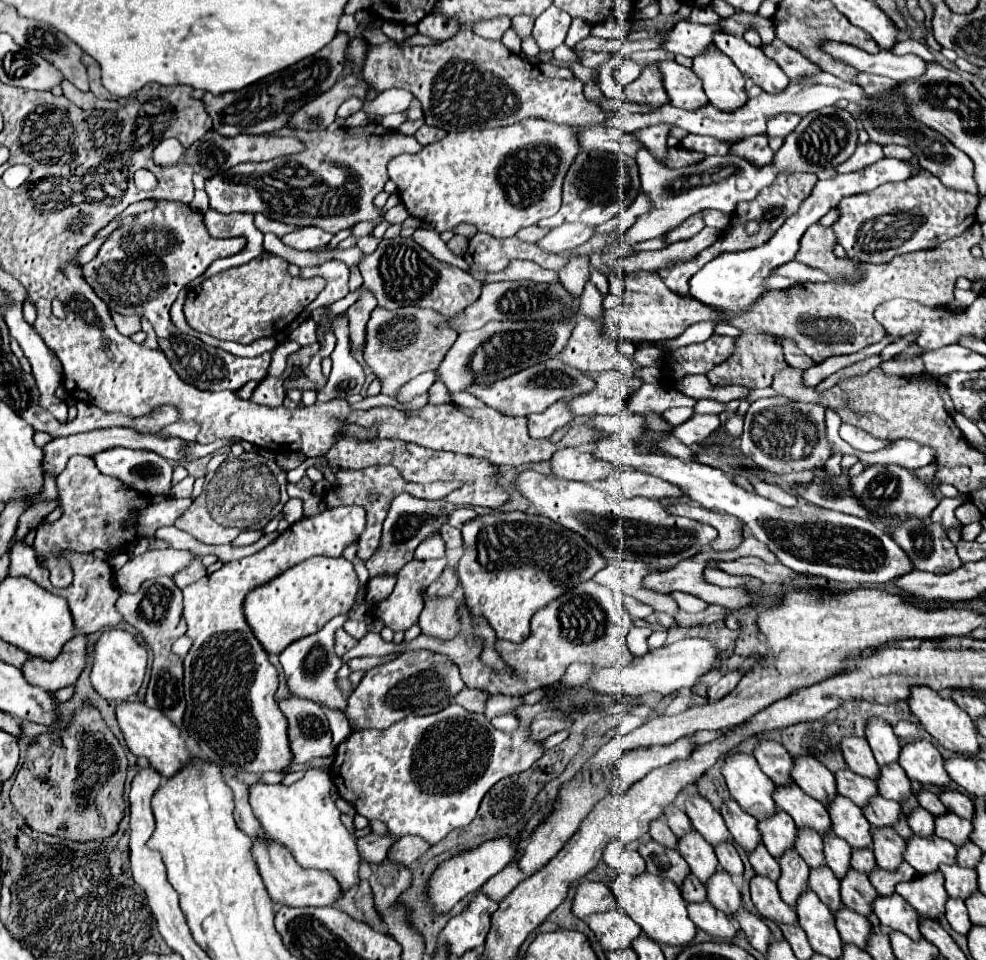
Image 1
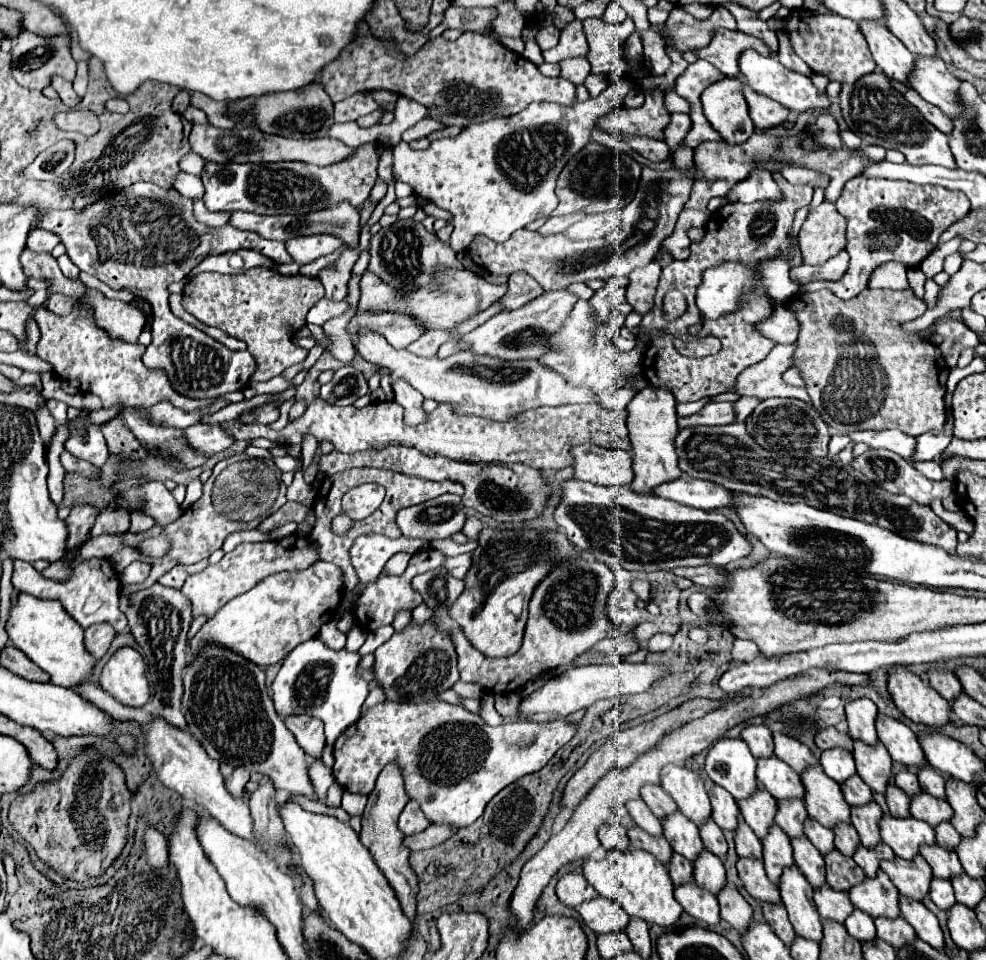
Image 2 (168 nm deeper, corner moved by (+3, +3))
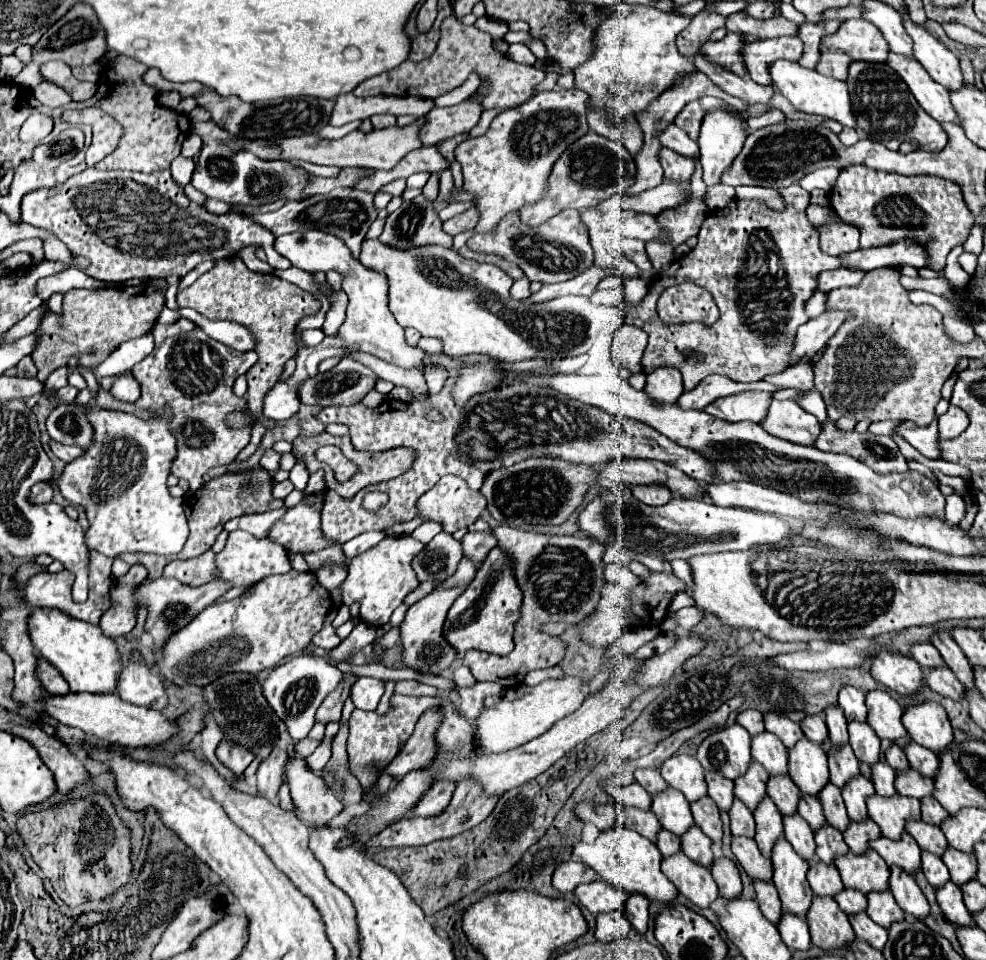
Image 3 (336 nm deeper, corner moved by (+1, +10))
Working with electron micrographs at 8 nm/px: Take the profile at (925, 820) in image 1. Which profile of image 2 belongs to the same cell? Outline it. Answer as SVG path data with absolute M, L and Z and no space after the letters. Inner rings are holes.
M892 781L886 785L884 797L886 797L888 811L890 811L894 817L906 817L906 815L910 815L910 811L908 811L908 803L910 803L910 801L908 801L908 795L902 793Z

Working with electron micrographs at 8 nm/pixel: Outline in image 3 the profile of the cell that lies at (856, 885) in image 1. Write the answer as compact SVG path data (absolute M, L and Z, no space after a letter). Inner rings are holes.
M830 824L816 830L814 836L816 836L816 854L826 864L834 864L836 856L846 856L850 852L850 848L844 844L842 834Z

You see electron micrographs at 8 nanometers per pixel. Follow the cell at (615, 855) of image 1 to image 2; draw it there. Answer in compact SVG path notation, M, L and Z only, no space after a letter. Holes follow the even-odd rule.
M620 823L600 825L598 839L600 839L600 845L606 851L612 851L612 849L622 849L624 851L624 849L628 849L628 835L626 835L626 829Z

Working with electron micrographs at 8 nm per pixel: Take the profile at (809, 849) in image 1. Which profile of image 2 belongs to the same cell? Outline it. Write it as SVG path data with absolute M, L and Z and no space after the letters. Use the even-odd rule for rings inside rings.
M780 799L778 811L776 811L776 825L784 829L788 837L800 837L802 835L802 823L806 819L806 807L802 799Z

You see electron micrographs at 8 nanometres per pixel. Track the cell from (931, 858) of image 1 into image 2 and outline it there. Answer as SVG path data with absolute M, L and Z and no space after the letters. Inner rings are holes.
M882 815L878 827L882 841L888 843L896 857L902 859L912 859L918 855L918 847L922 843L934 843L934 829L926 821L914 817L898 819L892 815Z

